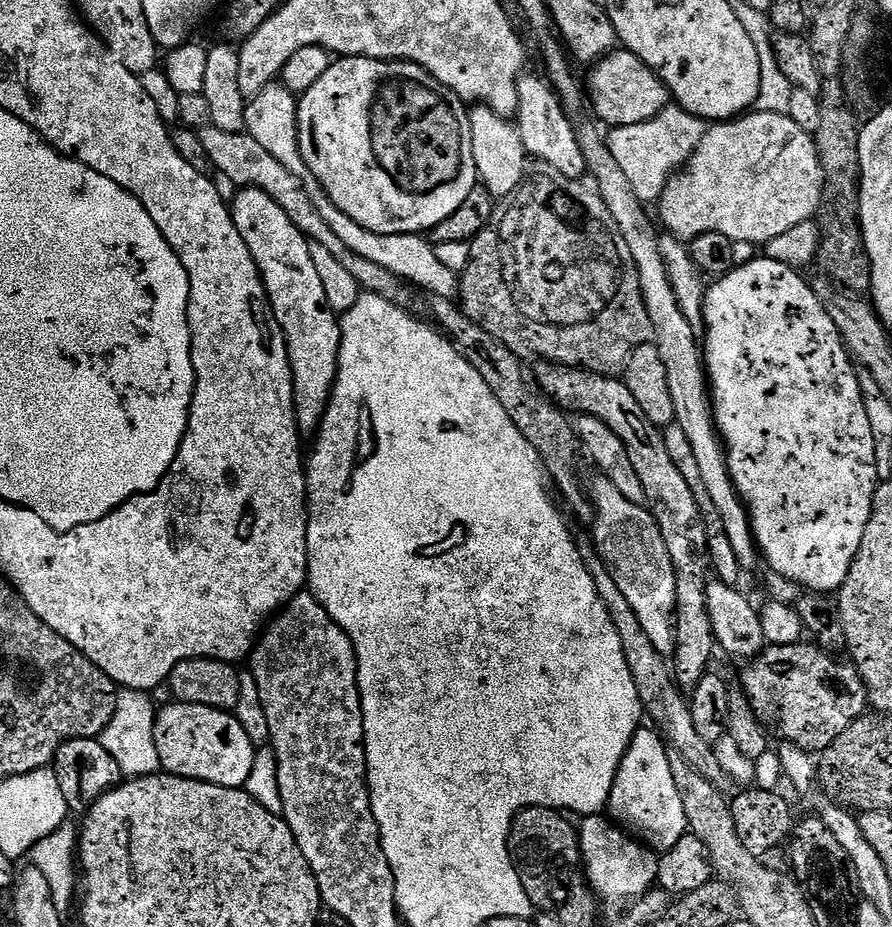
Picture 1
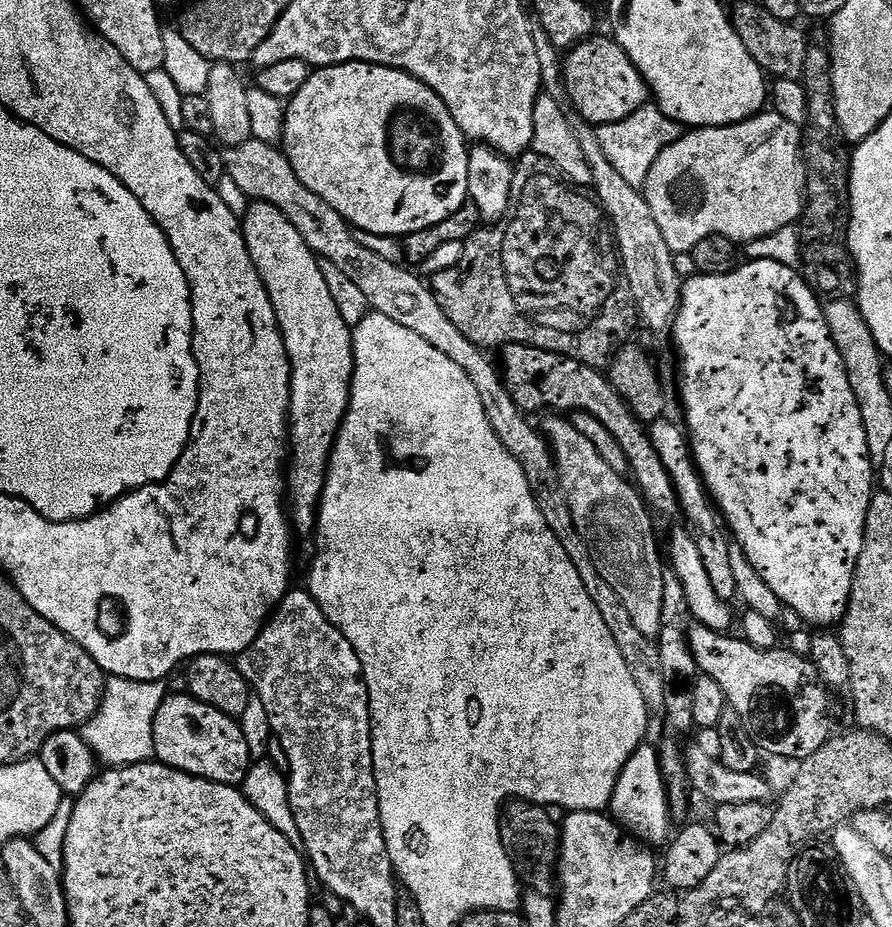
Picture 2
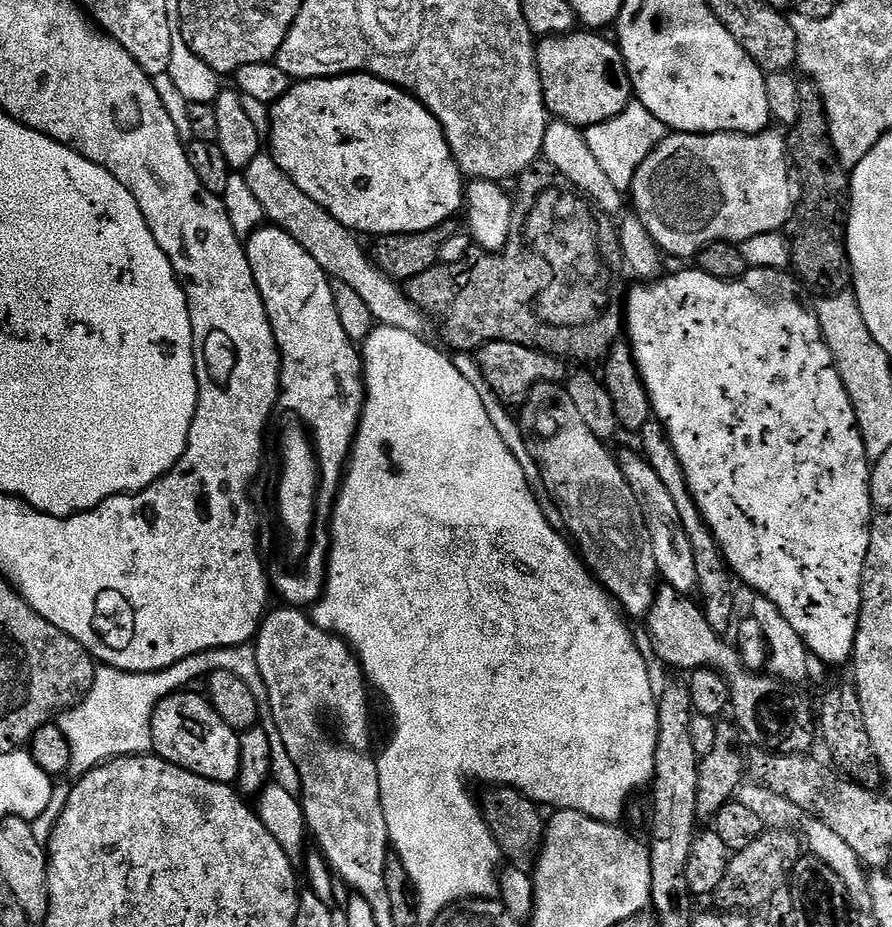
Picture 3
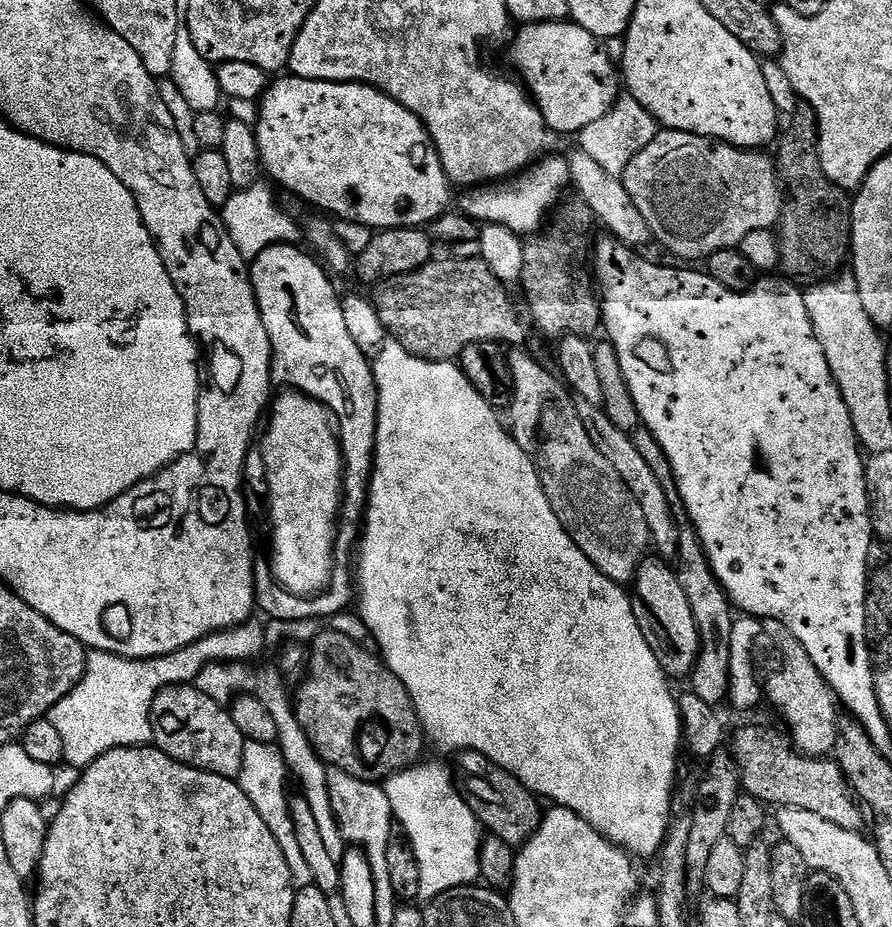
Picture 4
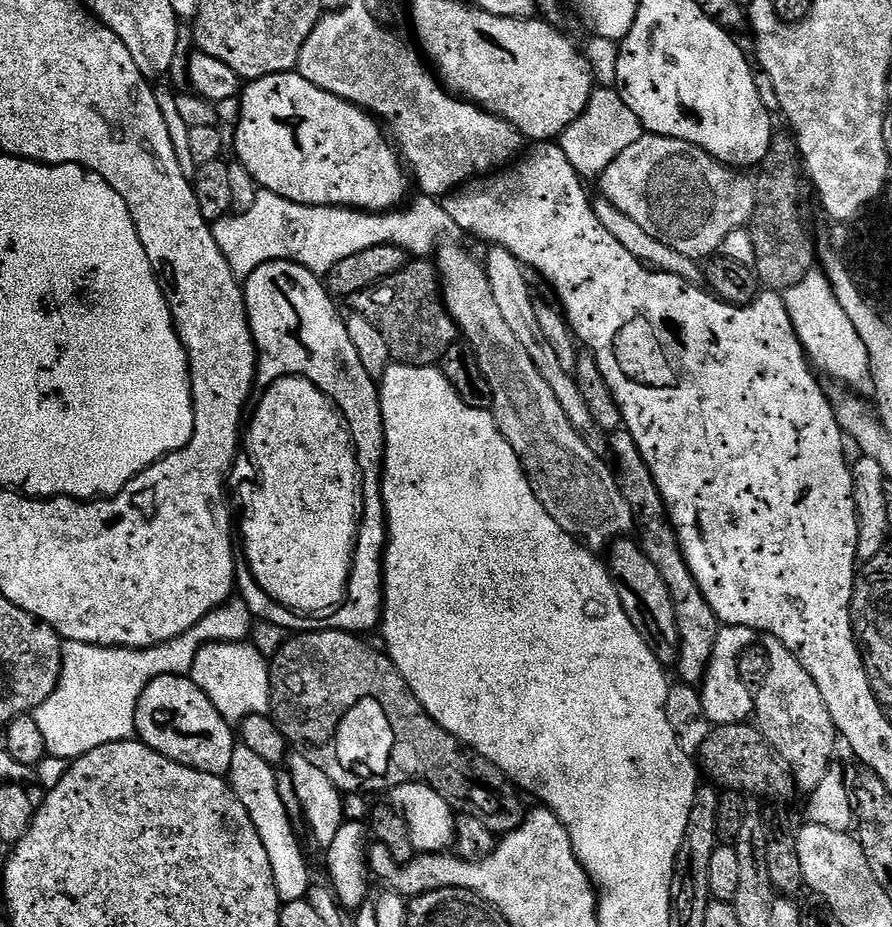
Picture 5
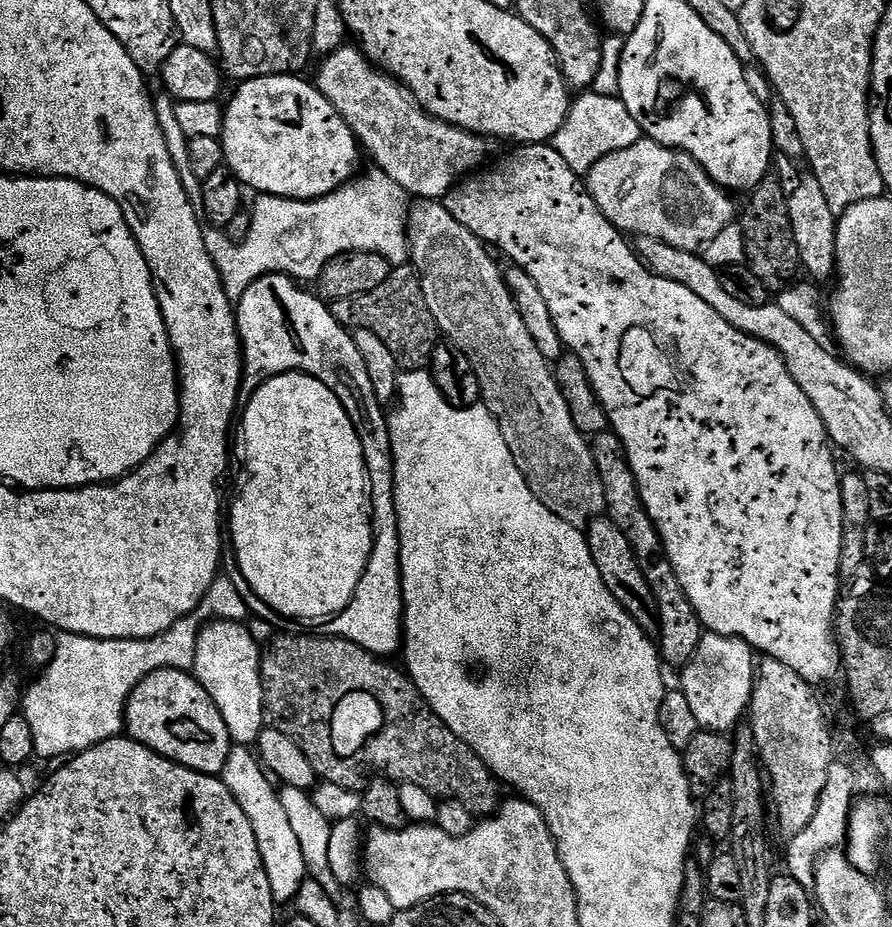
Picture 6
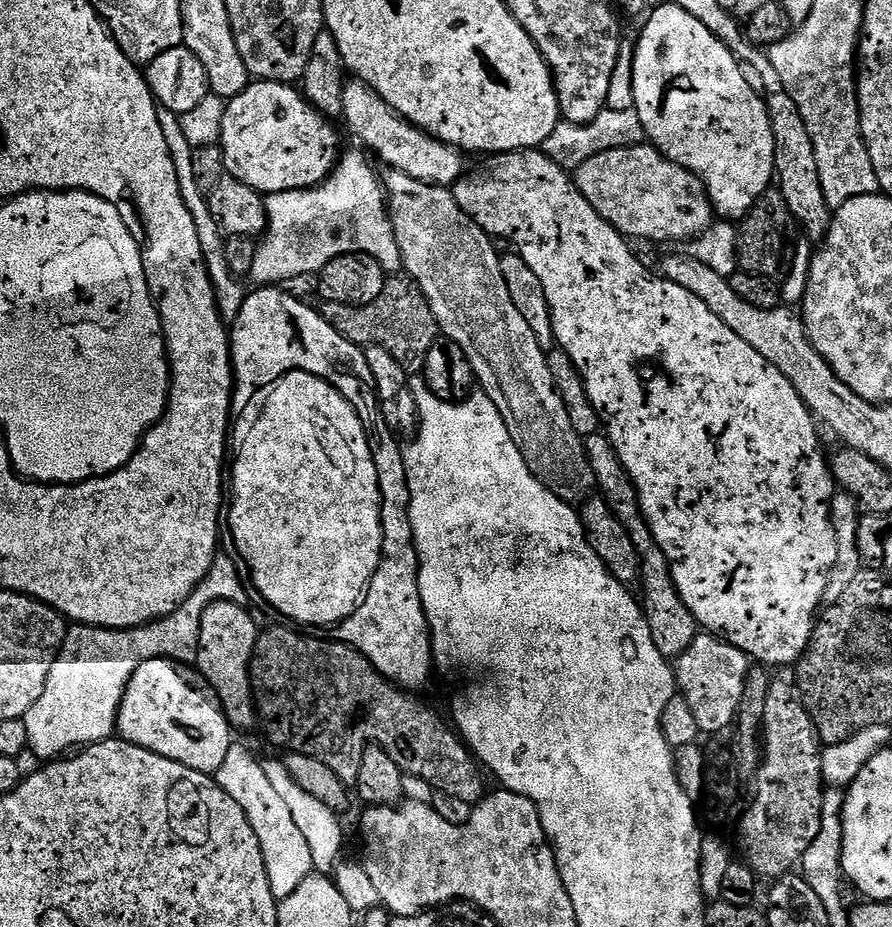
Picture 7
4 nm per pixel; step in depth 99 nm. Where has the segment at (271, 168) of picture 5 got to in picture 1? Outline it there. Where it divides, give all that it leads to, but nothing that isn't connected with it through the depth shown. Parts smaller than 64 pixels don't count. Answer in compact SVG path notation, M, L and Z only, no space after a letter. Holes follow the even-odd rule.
M346 56L329 63L326 74L322 74L322 78L318 78L318 82L314 82L314 86L310 86L310 90L306 90L299 97L296 121L300 131L300 153L311 179L316 179L332 204L338 206L342 214L354 218L358 226L377 232L380 236L407 232L424 234L438 226L438 222L450 218L454 210L458 210L458 206L462 206L466 198L470 198L470 190L478 187L468 114L469 109L465 101L446 86L442 86L442 82L438 82L438 78L431 76L420 64L409 64L407 60L375 60L365 56Z

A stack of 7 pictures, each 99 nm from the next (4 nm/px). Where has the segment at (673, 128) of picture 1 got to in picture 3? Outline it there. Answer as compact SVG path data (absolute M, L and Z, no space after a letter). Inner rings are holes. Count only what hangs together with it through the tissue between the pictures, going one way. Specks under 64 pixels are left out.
M638 102L628 104L622 110L622 114L606 122L598 122L594 126L583 129L586 146L590 146L594 159L601 164L602 171L610 177L610 183L618 186L618 190L623 193L631 189L632 179L638 166L646 162L646 158L663 142L669 132L667 126L658 122L658 118L654 118L654 114L650 114L650 110L646 110L646 106Z

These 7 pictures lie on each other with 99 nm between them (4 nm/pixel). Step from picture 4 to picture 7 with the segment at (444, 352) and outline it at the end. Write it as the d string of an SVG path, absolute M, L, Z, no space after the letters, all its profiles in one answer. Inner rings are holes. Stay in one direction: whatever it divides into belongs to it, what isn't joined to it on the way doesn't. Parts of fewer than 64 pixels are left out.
M392 274L384 281L382 294L361 308L325 303L322 315L352 344L377 344L394 354L394 358L409 374L423 373L426 354L438 342L438 325L422 290L407 274Z

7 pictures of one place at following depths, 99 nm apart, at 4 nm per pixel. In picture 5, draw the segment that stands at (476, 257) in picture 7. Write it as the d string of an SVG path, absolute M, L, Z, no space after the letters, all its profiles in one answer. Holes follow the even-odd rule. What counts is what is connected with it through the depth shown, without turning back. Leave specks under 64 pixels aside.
M444 242L436 249L434 253L436 275L440 278L444 306L452 315L452 321L456 324L459 335L472 349L478 366L490 386L492 391L490 411L496 420L498 430L504 435L506 442L514 446L514 454L518 454L520 464L528 475L528 481L532 483L538 502L546 506L550 518L554 518L554 522L558 522L558 526L562 526L564 532L570 533L585 548L597 554L603 553L612 541L627 537L634 528L632 511L622 494L615 471L609 465L607 468L604 465L605 461L586 446L586 442L567 420L566 413L554 396L550 384L542 378L538 367L531 361L529 351L523 343L518 342L517 335L506 326L497 299L491 293L485 265L480 260L476 261L466 249L459 248L460 246L456 242Z

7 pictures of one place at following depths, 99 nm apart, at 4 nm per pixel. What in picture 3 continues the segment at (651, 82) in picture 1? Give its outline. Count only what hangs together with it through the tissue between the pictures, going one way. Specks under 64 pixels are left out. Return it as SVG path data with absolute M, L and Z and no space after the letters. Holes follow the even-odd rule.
M573 30L567 36L549 36L539 41L536 65L540 71L544 105L555 119L583 130L622 114L622 110L633 103L626 62L619 47L609 40L592 30Z

